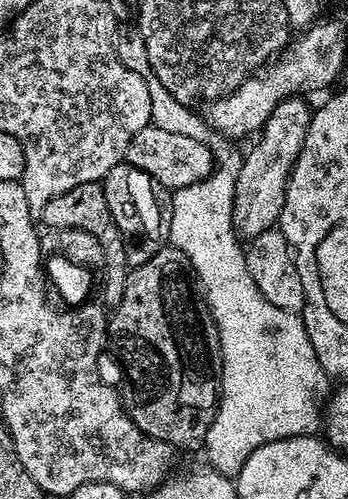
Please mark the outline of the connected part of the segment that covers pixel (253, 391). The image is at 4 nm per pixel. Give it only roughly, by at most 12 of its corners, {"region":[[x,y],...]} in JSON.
{"region":[[236,169],[172,195],[168,237],[219,332],[203,451],[236,476],[323,426],[300,313],[268,305],[233,227]]}

